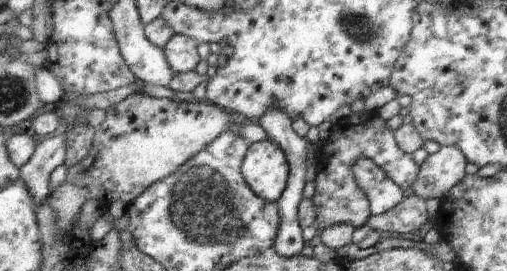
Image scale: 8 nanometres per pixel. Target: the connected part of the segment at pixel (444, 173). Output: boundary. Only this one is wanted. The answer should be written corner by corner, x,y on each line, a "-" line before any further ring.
440,146
437,153
428,154
420,165
420,176
412,185
415,195
426,199
441,199
448,195
465,175
465,157
457,146

